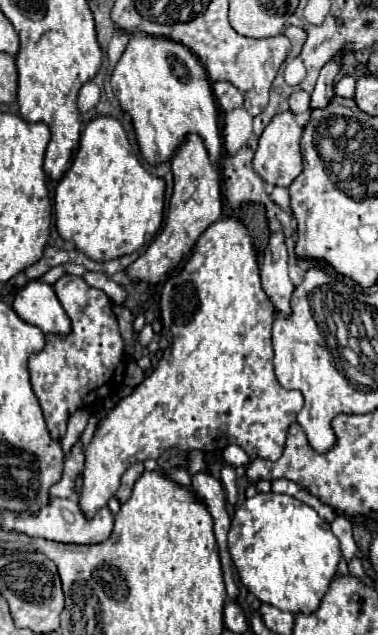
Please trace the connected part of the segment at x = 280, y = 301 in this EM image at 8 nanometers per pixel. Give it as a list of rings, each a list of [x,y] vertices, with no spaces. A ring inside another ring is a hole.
[[[278,230],[270,236],[268,246],[264,248],[262,254],[262,288],[274,308],[278,312],[288,314],[290,312],[290,296],[294,290],[294,284],[290,282],[288,276],[288,252],[286,252],[286,242],[284,242],[284,232]]]

